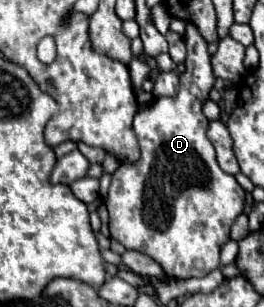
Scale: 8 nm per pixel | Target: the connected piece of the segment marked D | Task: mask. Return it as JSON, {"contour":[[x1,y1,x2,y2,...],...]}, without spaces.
{"contour":[[186,23,186,71,180,75,180,85,176,97,156,99,152,105,140,109,134,117,134,133,140,143,140,159,134,165,118,167,112,175,112,185,108,189,106,209,110,215,110,235,126,249,134,249,152,257,168,277,172,279,190,279,204,277,220,265,222,245,230,239,230,227,234,219,244,211,246,191,234,179,220,169,212,143,206,137,208,119,202,113,202,103,210,99,210,89,214,85,214,73,210,65,210,55,206,41]]}

